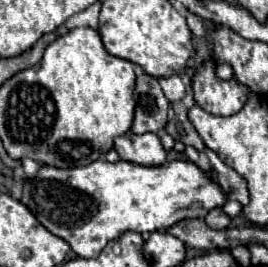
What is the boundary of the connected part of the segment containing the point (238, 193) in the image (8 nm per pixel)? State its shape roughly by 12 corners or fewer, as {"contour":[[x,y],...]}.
{"contour":[[205,149],[211,169],[229,199],[249,203],[245,179]]}

